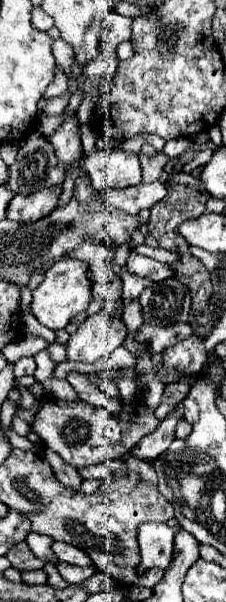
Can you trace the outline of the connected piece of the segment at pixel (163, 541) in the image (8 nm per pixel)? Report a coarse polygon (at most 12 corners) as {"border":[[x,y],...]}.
{"border":[[148,522],[138,528],[142,566],[166,570],[174,530]]}

